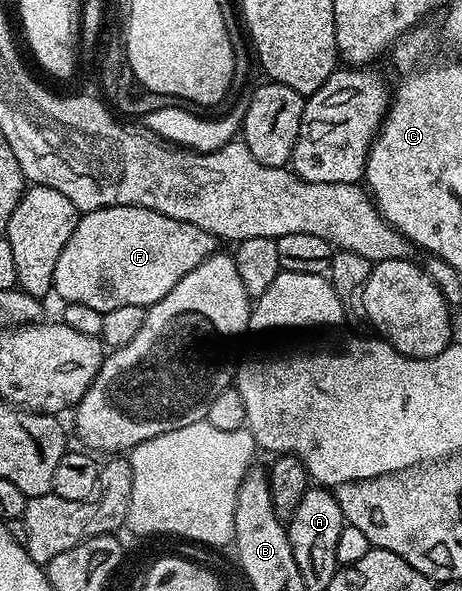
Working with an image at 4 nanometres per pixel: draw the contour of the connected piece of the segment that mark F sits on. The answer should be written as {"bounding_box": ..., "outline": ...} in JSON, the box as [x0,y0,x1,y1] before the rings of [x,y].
{"bounding_box":[52,206,218,313],"outline":[[[110,206],[109,208],[99,208],[93,212],[83,213],[77,219],[74,234],[70,234],[70,242],[66,242],[66,246],[62,250],[62,254],[58,254],[58,266],[54,266],[54,282],[52,283],[52,292],[61,296],[64,304],[81,304],[82,306],[90,306],[93,310],[106,313],[114,310],[117,306],[142,306],[147,309],[149,304],[158,302],[162,298],[166,298],[166,294],[170,294],[170,290],[174,290],[174,286],[178,286],[178,282],[182,278],[186,278],[186,274],[190,274],[190,270],[194,270],[194,266],[202,263],[207,256],[213,255],[217,251],[218,241],[206,230],[202,230],[198,226],[190,226],[190,222],[182,222],[178,218],[170,218],[166,214],[158,214],[149,208],[139,208],[138,206]]]}

